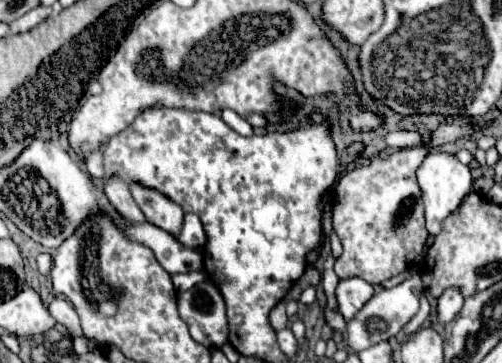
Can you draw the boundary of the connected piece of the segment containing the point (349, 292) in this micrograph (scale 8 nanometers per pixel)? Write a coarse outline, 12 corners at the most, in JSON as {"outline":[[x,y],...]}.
{"outline":[[361,278],[341,280],[337,302],[349,322],[373,294]]}

